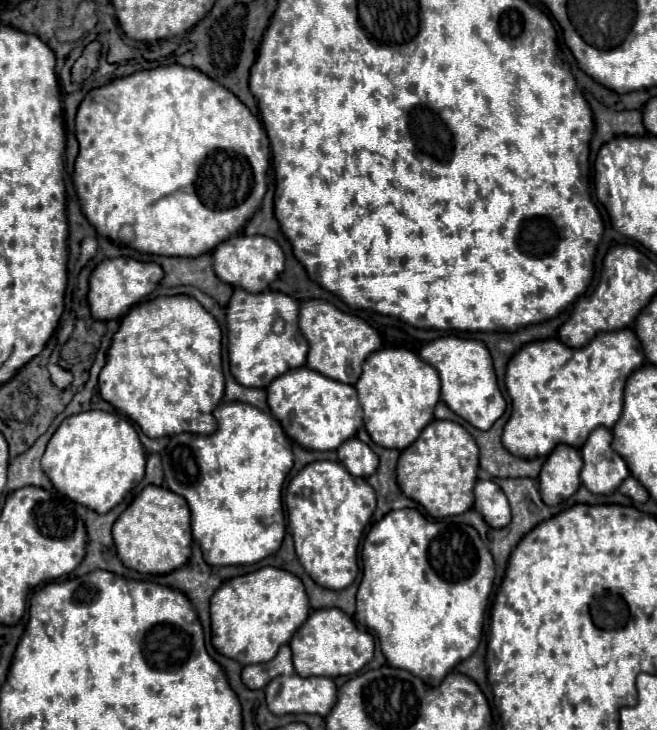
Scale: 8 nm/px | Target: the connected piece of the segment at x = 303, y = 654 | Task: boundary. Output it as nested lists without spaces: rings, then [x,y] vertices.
[[[312,611],[308,621],[296,631],[290,641],[294,669],[300,677],[340,677],[358,673],[374,657],[374,637],[360,629],[344,611]]]

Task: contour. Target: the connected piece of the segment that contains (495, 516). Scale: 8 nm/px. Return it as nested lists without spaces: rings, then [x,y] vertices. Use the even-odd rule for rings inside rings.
[[[480,479],[474,487],[474,497],[474,509],[490,527],[504,529],[512,521],[508,499],[492,479]]]

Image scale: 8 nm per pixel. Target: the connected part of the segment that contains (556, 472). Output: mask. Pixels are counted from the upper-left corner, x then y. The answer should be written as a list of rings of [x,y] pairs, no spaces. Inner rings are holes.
[[[568,445],[556,447],[548,461],[544,463],[544,471],[540,471],[540,493],[544,503],[558,505],[572,497],[580,487],[580,451]]]

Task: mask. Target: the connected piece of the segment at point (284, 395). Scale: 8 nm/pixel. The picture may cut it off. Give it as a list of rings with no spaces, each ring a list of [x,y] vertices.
[[[300,367],[284,373],[268,385],[268,405],[284,431],[300,445],[312,451],[338,449],[346,439],[352,439],[362,427],[362,411],[356,389],[352,385],[328,379],[318,371]]]

